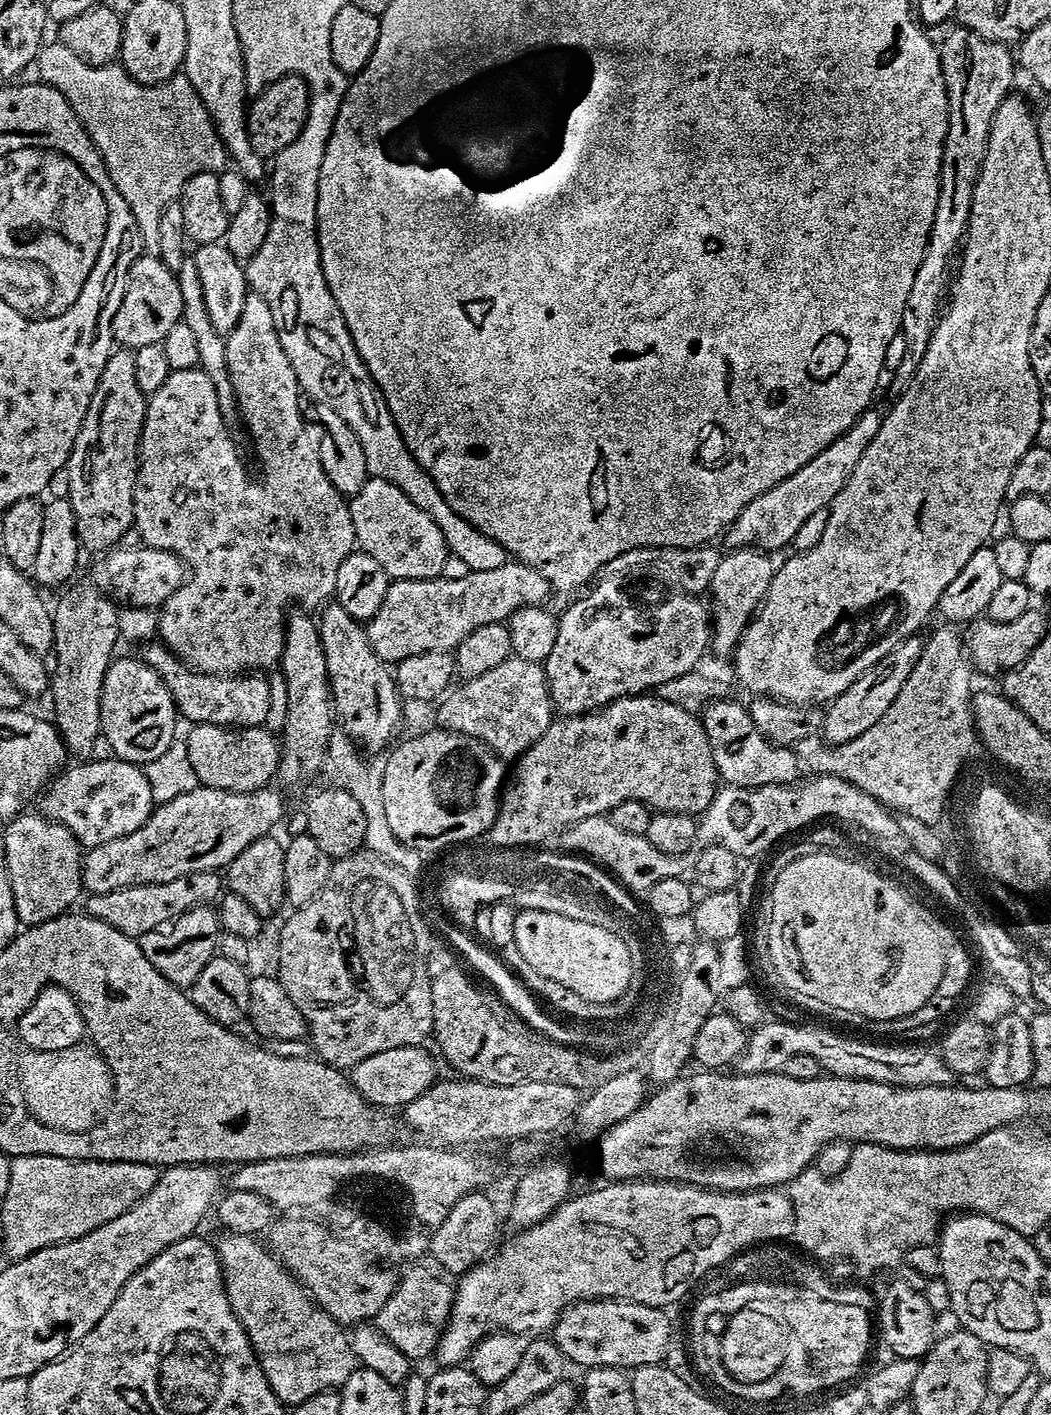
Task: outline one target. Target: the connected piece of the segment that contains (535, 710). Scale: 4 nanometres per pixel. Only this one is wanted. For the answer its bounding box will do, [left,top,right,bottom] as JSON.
[440,658,554,762]

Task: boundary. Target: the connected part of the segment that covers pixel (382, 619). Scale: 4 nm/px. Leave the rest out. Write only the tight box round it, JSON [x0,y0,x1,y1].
[366,576,515,666]

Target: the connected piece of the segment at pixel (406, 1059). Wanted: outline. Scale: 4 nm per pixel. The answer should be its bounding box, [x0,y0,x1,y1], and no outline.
[351,1046,437,1110]

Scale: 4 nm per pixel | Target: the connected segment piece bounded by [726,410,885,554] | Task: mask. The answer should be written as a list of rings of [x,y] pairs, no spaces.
[[[869,410],[856,421],[855,426],[845,432],[840,439],[835,440],[826,452],[818,454],[798,474],[786,478],[774,490],[762,494],[743,514],[726,530],[728,548],[739,550],[755,548],[768,554],[776,554],[779,548],[792,546],[796,535],[806,522],[819,511],[831,509],[838,494],[850,482],[854,470],[862,462],[866,450],[878,438],[880,427],[884,425],[885,417],[879,416],[876,410]]]

